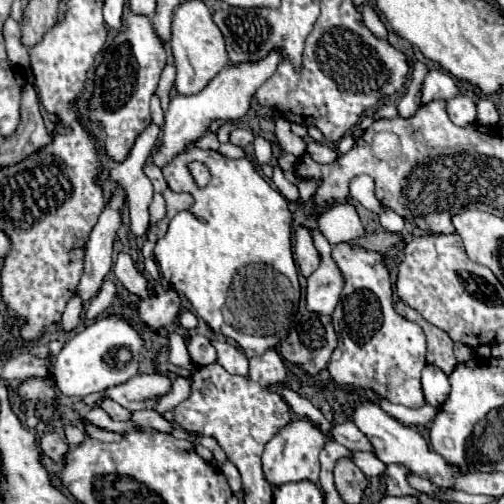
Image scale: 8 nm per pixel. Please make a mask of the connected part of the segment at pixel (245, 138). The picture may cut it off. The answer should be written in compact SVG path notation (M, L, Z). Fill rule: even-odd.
M237 128L230 134L230 142L234 145L239 145L241 148L245 148L247 145L251 144L254 140L254 135L252 131Z

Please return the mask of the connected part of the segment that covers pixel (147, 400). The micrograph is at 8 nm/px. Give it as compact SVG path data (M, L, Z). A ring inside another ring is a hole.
M151 373L151 375L135 375L129 381L107 389L105 395L123 405L129 411L137 409L153 409L157 405L157 399L165 395L171 387L171 381L167 375Z

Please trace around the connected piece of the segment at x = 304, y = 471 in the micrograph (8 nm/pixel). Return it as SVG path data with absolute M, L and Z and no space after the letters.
M309 419L291 421L281 433L277 433L267 445L261 455L263 475L271 485L285 485L291 481L319 481L319 451L323 449L327 437L319 431L319 427Z

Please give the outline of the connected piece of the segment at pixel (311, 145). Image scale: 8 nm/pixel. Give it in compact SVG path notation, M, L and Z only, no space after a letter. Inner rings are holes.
M305 139L307 147L305 153L309 153L309 157L317 163L333 163L337 159L337 151L325 143L317 143L313 139Z

